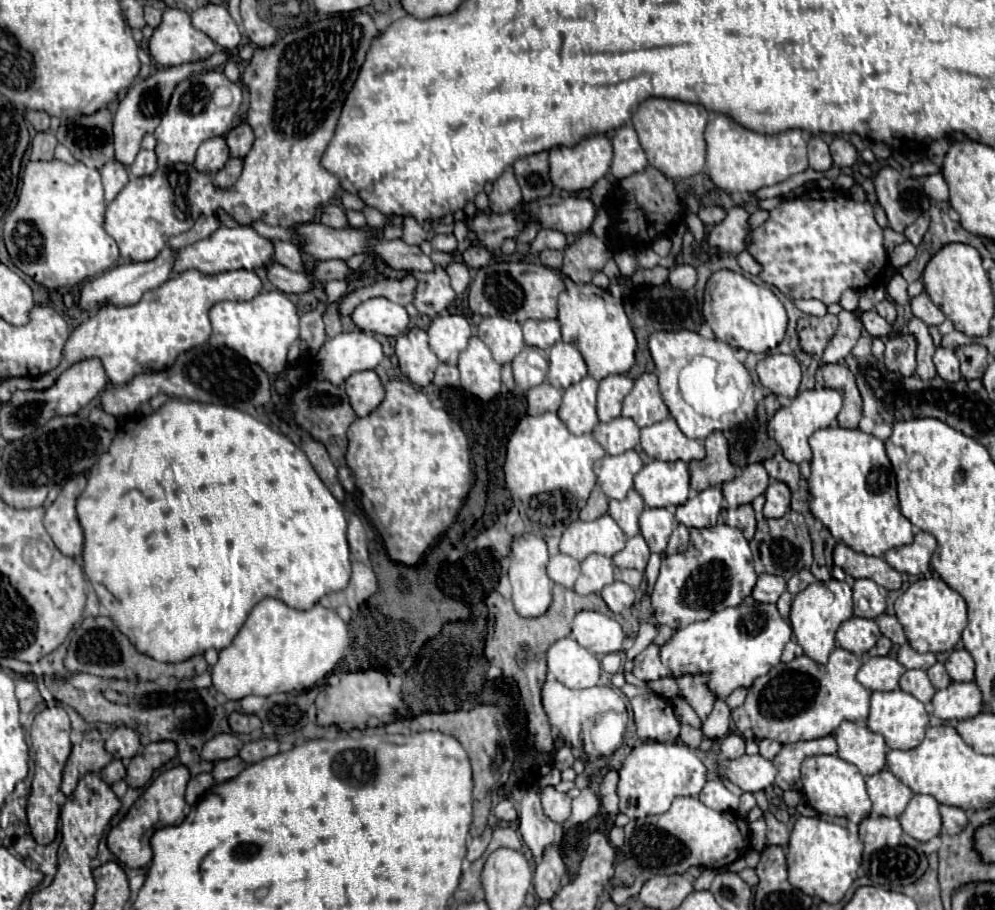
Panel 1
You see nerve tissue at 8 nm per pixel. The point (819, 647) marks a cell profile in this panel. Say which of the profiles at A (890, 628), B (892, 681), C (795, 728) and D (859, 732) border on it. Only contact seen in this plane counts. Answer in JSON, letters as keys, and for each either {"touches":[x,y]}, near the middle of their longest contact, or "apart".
{"A":"apart","B":"apart","C":{"touches":[817,661]},"D":"apart"}

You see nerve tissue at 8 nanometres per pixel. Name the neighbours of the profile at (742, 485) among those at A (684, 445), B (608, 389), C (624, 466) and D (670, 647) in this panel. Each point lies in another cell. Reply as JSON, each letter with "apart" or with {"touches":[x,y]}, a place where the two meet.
{"A":"apart","B":"apart","C":"apart","D":"apart"}

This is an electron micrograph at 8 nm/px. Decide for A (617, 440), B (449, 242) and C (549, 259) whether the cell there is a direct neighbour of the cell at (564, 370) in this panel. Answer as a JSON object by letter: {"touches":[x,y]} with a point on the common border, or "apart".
{"A":"apart","B":"apart","C":"apart"}

